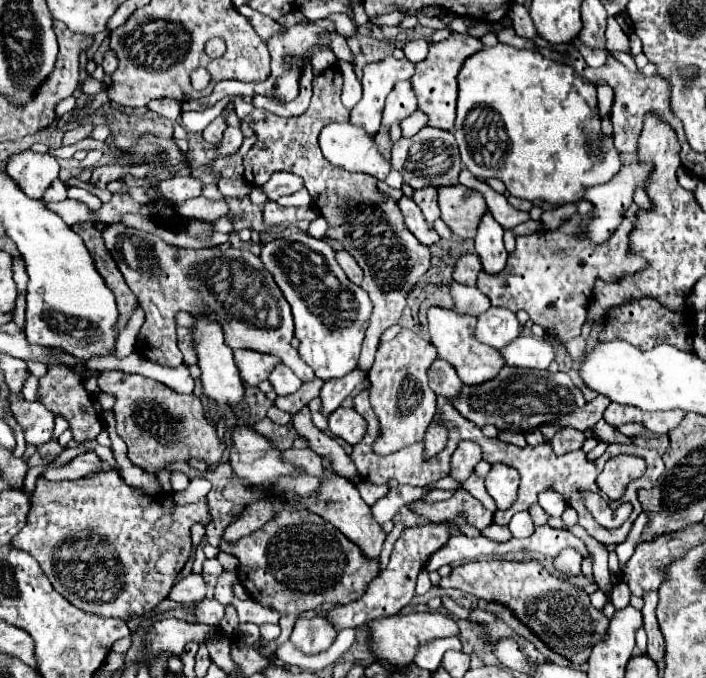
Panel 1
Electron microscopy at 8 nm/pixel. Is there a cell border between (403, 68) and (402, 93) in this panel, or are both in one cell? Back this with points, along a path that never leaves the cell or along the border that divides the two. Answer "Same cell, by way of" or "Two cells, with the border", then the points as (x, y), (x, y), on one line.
Two cells, with the border (381, 128), (383, 110), (385, 109), (385, 102), (388, 98), (388, 95), (390, 94), (390, 91), (394, 89), (396, 83), (410, 80)

